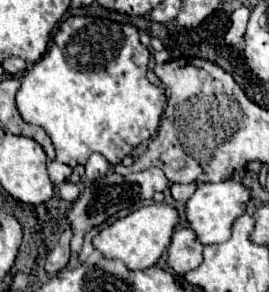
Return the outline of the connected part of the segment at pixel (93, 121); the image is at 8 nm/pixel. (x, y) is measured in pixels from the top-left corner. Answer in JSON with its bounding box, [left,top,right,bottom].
[17,17,165,167]

